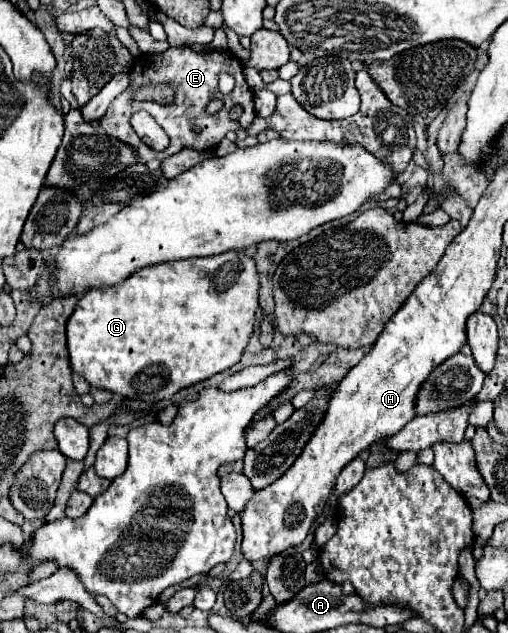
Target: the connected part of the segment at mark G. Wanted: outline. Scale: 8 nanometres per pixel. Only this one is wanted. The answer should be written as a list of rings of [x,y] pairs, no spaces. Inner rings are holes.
[[[228,251],[226,255],[216,255],[216,257],[212,255],[212,259],[180,259],[180,263],[160,263],[160,267],[144,267],[144,271],[138,271],[136,275],[132,275],[132,279],[124,279],[124,283],[120,283],[120,287],[106,287],[106,289],[92,287],[92,291],[86,291],[80,297],[80,301],[66,325],[70,367],[72,367],[72,373],[82,375],[90,383],[90,387],[118,393],[130,401],[170,399],[180,389],[190,387],[198,381],[204,381],[220,371],[226,371],[240,361],[242,351],[248,345],[248,339],[254,331],[256,311],[258,311],[258,273],[256,273],[254,259],[246,257],[244,253]]]

